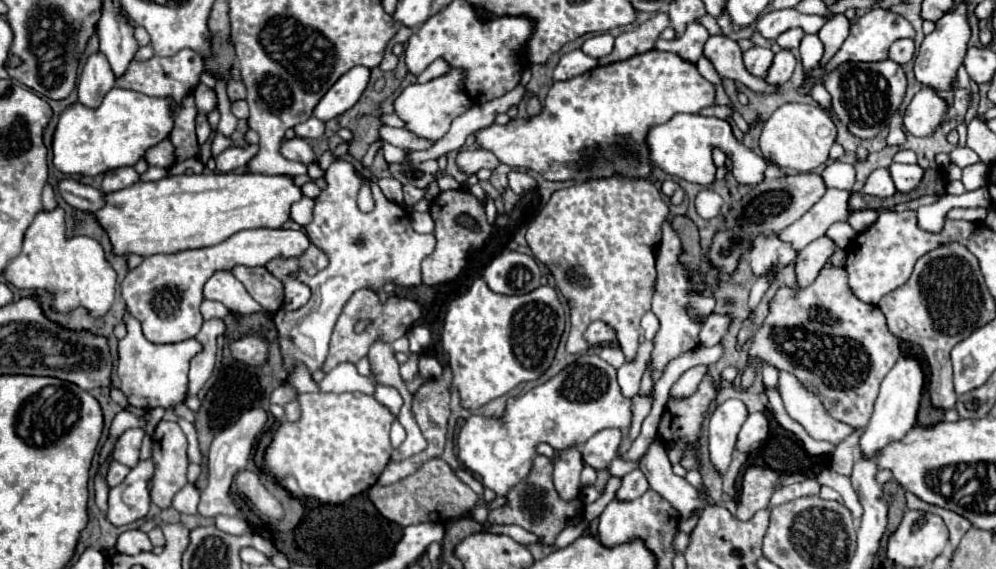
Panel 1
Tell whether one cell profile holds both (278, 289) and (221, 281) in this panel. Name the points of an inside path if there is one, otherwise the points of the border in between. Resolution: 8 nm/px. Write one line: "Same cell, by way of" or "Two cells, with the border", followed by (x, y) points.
Two cells, with the border (232, 271), (232, 274), (242, 282), (248, 294), (264, 308), (273, 311), (275, 315)

